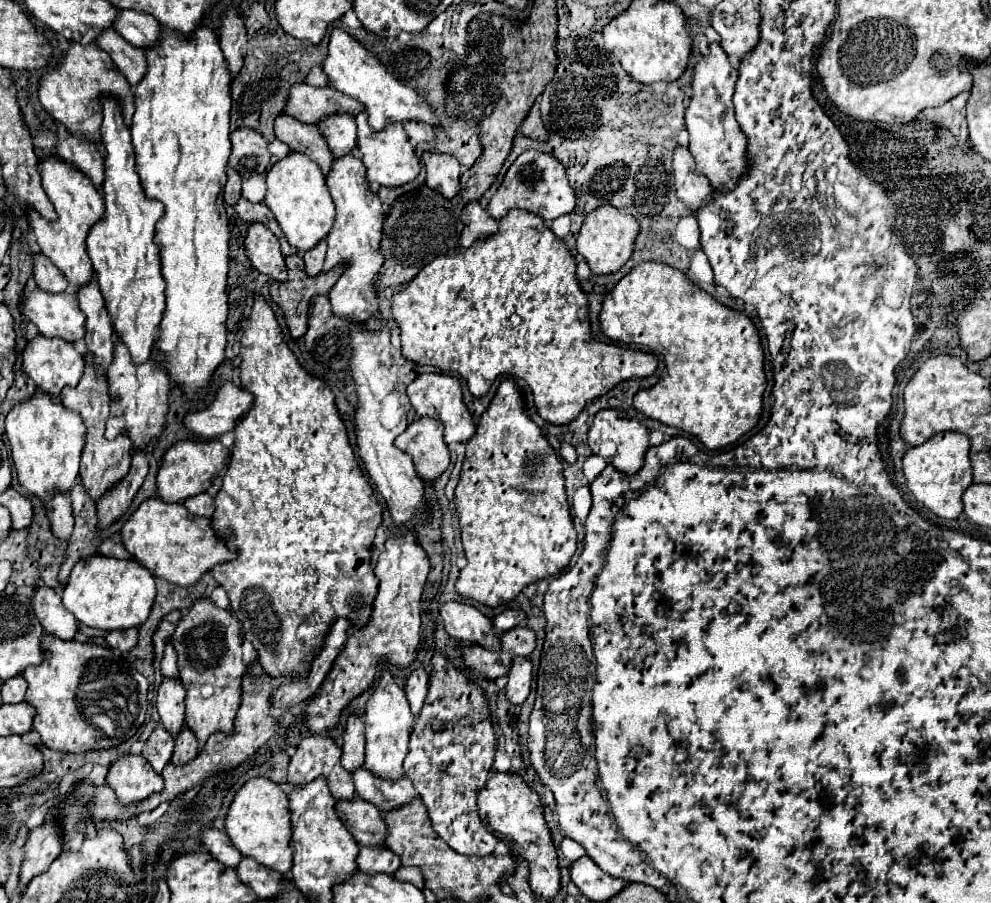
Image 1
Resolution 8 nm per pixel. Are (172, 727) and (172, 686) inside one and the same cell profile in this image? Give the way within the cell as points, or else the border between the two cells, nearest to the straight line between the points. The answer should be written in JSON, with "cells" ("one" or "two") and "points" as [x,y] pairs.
{"cells":"one","points":[[172,708]]}

